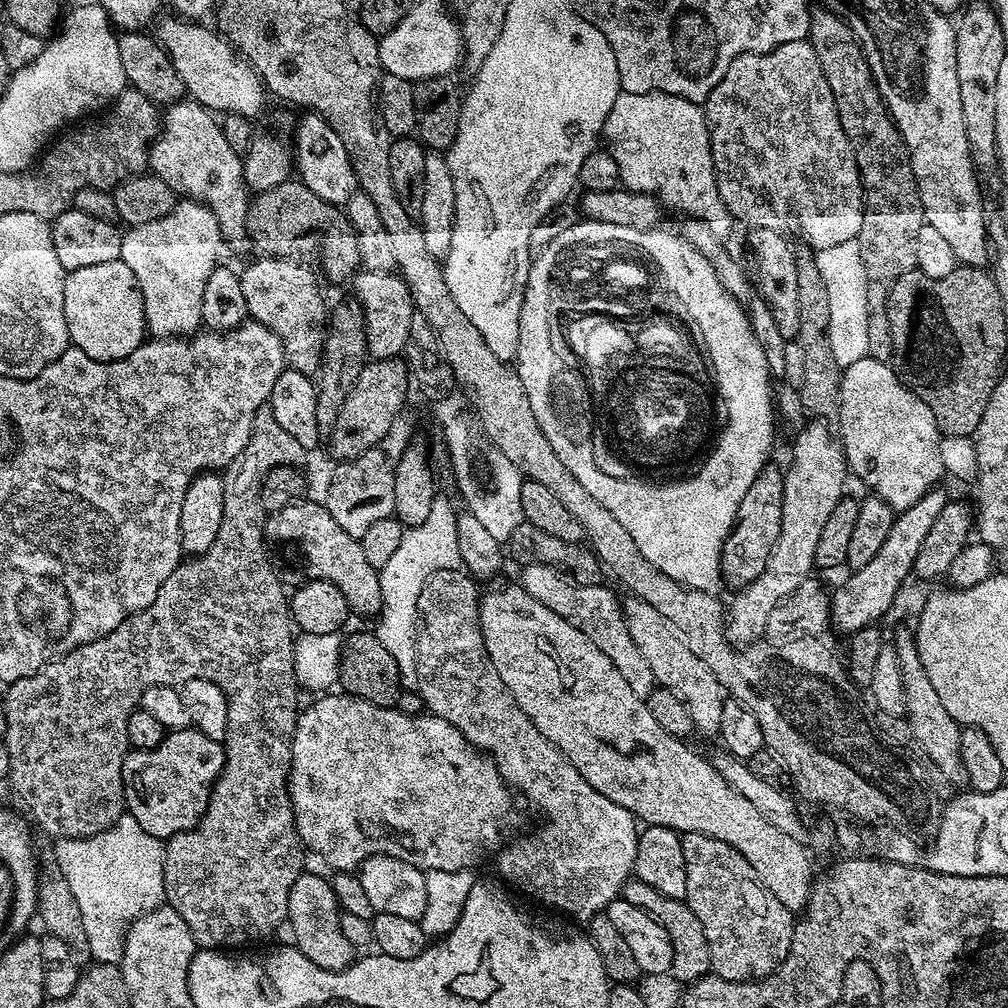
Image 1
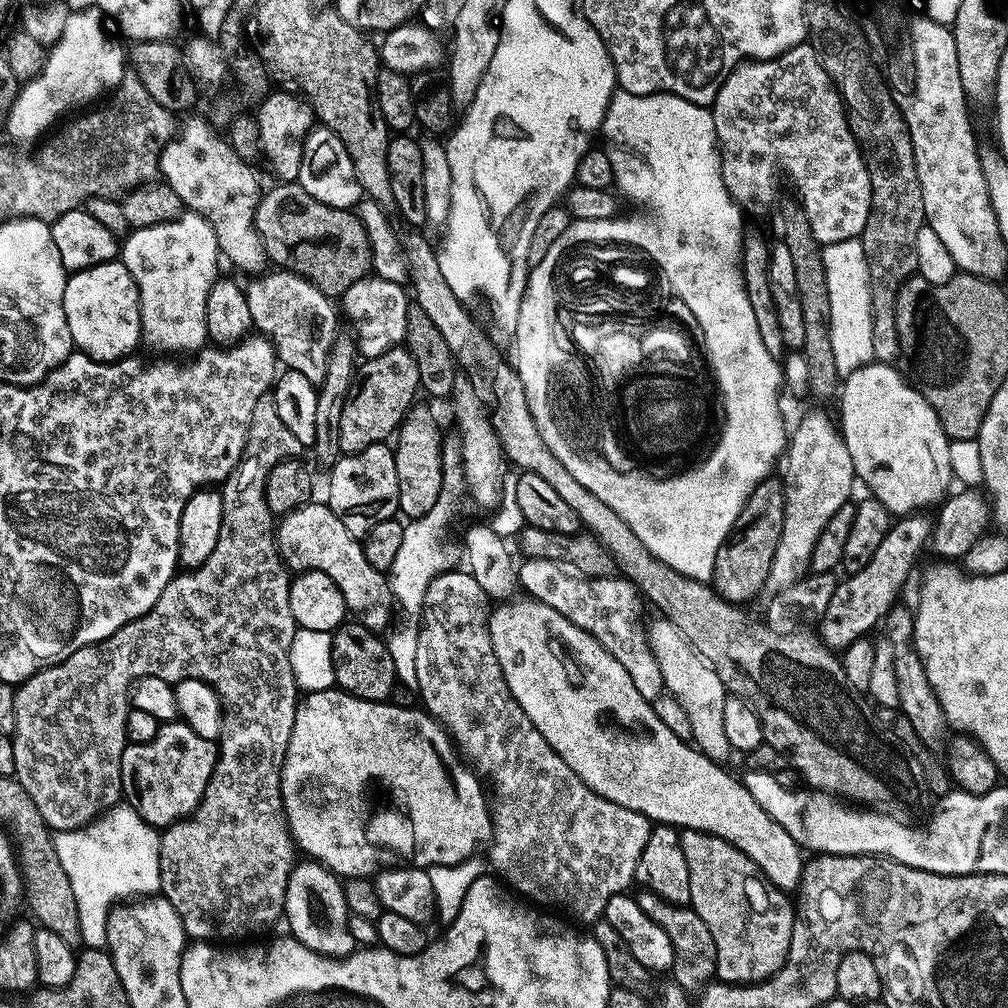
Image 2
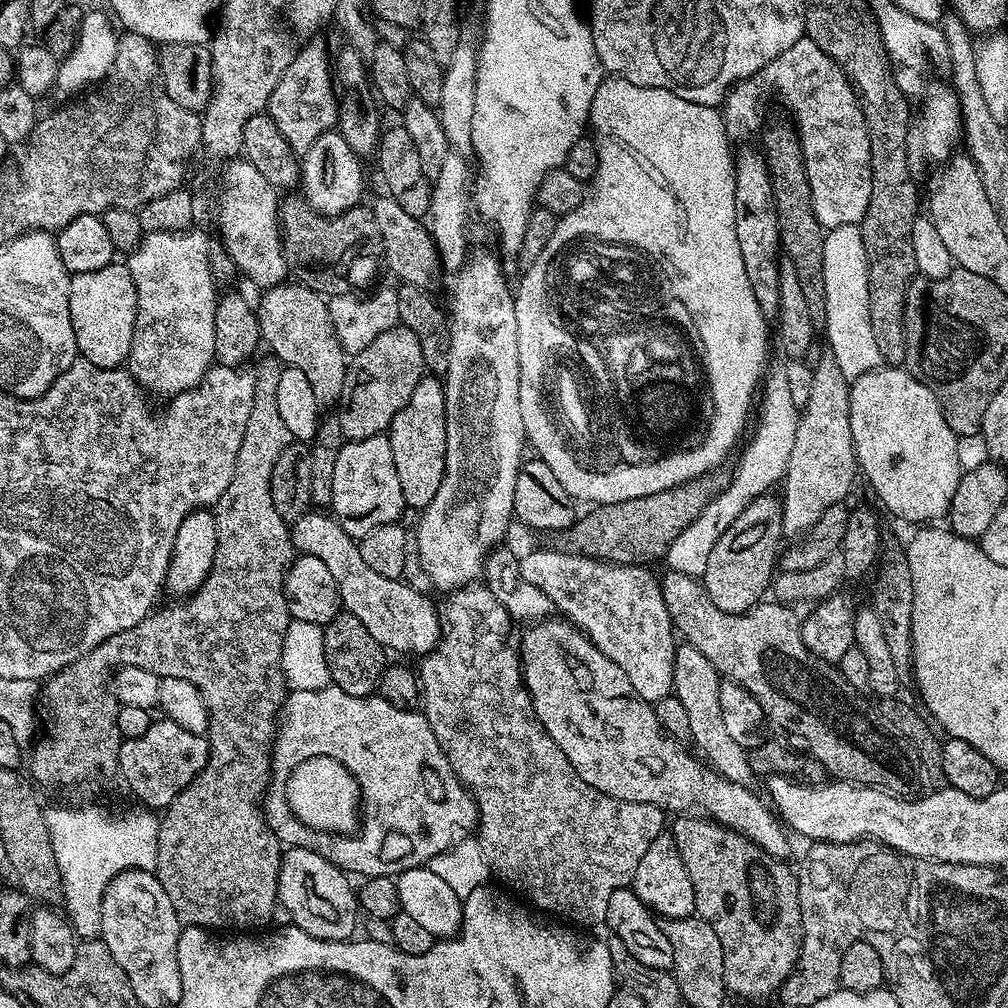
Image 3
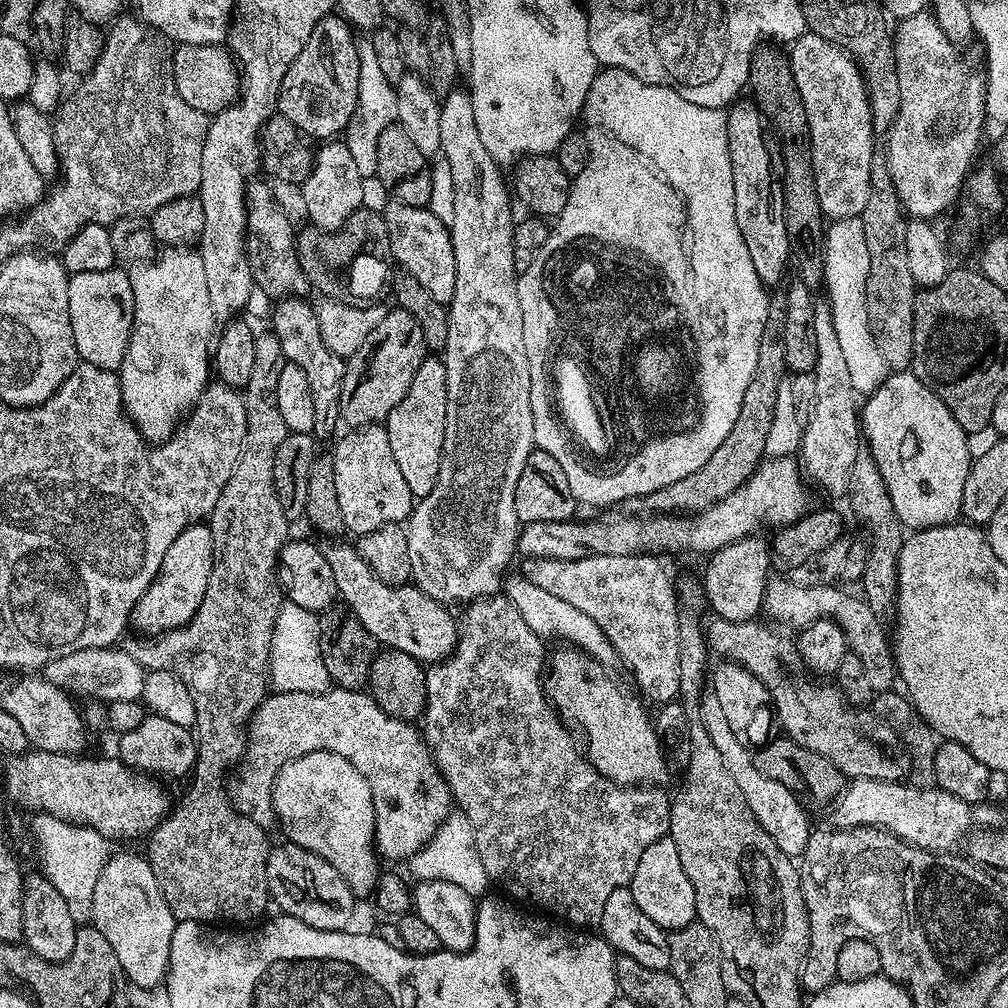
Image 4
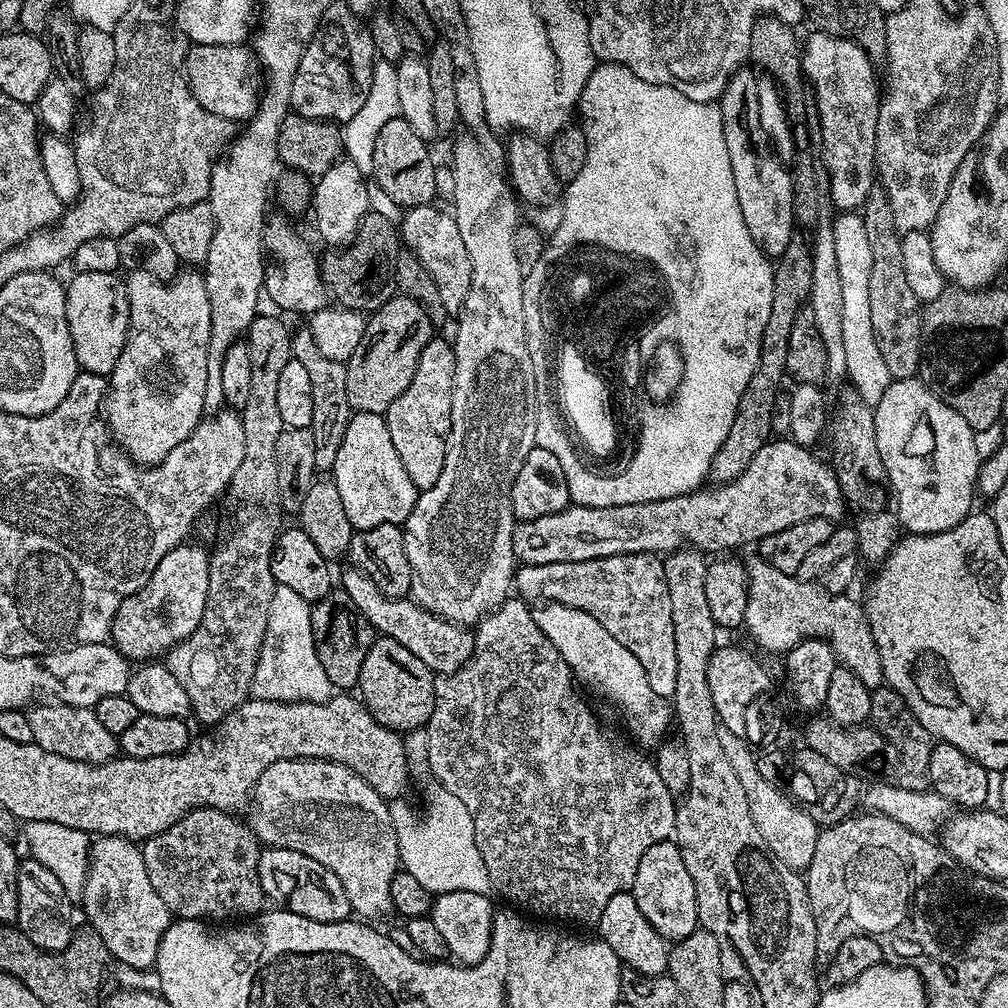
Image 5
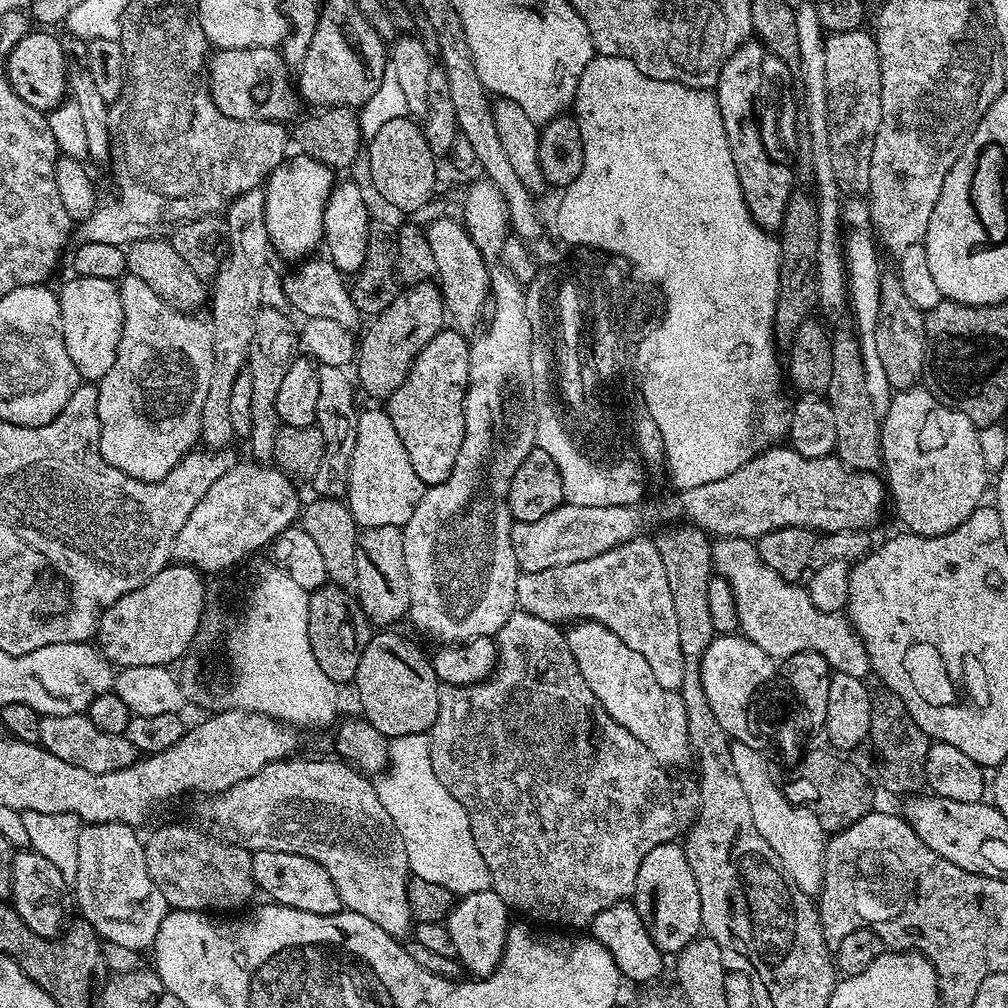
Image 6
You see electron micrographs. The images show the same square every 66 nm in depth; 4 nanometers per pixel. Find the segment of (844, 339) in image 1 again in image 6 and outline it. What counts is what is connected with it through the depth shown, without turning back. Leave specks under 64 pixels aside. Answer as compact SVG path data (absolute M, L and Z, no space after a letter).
M867 227L856 228L852 233L847 233L844 245L844 262L848 272L848 295L850 297L850 312L856 315L855 327L858 329L860 339L860 357L864 363L866 374L866 394L870 394L870 403L874 405L877 417L883 418L890 406L894 389L886 379L886 369L878 355L878 345L872 341L874 326L878 322L878 306L880 305L880 256L876 253L878 242Z

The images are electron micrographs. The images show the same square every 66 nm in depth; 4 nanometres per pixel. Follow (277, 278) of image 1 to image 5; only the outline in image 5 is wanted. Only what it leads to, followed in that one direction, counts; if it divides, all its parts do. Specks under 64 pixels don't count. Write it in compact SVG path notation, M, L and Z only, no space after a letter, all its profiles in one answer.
M307 328L300 329L292 338L293 359L302 363L309 373L310 384L313 387L313 417L310 430L314 434L314 460L318 472L329 473L338 456L338 448L345 438L346 428L349 425L351 408L347 397L346 387L347 365L338 361L323 357L318 346L314 343L313 335Z

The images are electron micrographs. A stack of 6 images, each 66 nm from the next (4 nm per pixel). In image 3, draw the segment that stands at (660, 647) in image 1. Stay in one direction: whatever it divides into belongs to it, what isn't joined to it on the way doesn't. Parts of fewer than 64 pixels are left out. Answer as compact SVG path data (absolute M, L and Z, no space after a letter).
M684 642L677 647L672 692L686 710L692 735L691 743L696 744L697 748L695 751L703 757L712 771L717 772L724 779L748 786L753 783L754 777L750 770L747 751L742 746L738 746L738 742L734 742L732 735L726 731L722 719L722 706L718 702L721 683L722 677L715 666L708 662L694 646Z

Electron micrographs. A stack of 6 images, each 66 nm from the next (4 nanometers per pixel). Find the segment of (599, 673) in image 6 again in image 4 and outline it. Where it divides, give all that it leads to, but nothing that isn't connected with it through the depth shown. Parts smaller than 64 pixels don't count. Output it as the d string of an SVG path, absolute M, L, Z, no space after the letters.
M505 575L502 581L503 595L507 596L510 602L514 602L518 614L522 614L526 626L530 626L534 634L538 634L541 638L553 636L554 639L560 640L556 642L567 642L571 647L579 648L586 655L593 656L602 665L612 666L612 663L617 663L618 657L612 649L612 644L592 618L586 618L586 614L582 614L582 610L576 609L575 606L570 606L570 602L542 590L542 586L534 586L534 582L530 582L527 576L512 575Z

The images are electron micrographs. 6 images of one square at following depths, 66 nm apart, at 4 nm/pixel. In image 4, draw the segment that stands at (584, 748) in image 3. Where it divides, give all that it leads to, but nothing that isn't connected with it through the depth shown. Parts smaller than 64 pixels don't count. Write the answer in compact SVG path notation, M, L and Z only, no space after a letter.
M571 646L557 648L560 649L550 656L546 695L561 717L572 719L584 731L588 743L586 759L596 773L621 786L667 785L670 760L656 736L653 717L643 708L645 705L639 699L636 701L593 656Z

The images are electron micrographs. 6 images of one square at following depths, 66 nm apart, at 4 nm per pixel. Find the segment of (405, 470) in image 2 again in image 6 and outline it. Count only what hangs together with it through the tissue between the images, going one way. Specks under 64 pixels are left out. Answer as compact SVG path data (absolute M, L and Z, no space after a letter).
M441 330L437 336L430 338L430 342L426 342L412 364L406 382L402 382L402 386L398 386L398 390L394 390L394 394L386 400L390 422L394 422L394 430L398 430L398 438L402 438L402 446L406 446L406 454L410 454L410 462L414 462L414 471L425 486L441 484L450 478L454 458L458 458L464 437L464 391L468 389L469 341L465 333L459 330L448 331Z

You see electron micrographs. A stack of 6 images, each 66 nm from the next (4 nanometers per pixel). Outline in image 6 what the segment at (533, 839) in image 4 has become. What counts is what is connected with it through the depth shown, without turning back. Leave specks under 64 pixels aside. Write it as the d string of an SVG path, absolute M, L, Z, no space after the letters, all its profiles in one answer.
M517 610L506 618L503 626L497 630L496 668L488 679L481 684L467 684L441 687L440 709L438 718L434 718L434 726L428 736L430 746L430 762L434 766L434 774L438 774L438 782L462 802L466 814L470 818L470 826L474 834L474 846L478 846L478 854L486 858L486 866L490 866L492 891L496 892L508 905L509 909L525 912L527 919L541 920L541 925L563 926L568 930L584 930L606 906L614 906L620 900L628 900L635 893L638 866L642 866L642 858L654 850L654 846L662 846L673 839L672 831L677 831L674 814L671 808L672 780L667 776L665 765L656 761L654 754L626 730L626 726L618 726L610 714L594 698L594 690L586 686L586 678L578 670L574 662L574 654L570 654L567 635L559 627L534 614Z

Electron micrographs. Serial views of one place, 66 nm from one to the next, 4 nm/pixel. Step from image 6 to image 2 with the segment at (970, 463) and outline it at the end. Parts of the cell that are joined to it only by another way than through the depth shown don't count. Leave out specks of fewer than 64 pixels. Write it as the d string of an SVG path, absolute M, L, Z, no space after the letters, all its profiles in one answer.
M873 362L843 377L839 389L840 416L838 427L844 434L846 450L854 462L856 480L864 483L878 502L897 517L928 510L931 504L939 505L949 495L954 477L950 462L950 441L938 422L938 414L926 398L903 375L895 372L892 364Z

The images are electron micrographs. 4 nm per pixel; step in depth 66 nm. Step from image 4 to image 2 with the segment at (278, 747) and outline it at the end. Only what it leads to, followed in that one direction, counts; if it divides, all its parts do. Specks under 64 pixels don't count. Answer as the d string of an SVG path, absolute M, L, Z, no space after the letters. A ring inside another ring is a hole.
M335 686L321 692L309 692L297 703L294 730L290 734L284 764L280 768L280 793L284 799L284 821L288 824L288 833L292 835L293 845L299 851L301 848L305 857L315 860L317 864L324 865L325 868L335 872L341 878L368 878L379 873L382 868L380 848L392 856L397 856L400 859L397 861L403 862L405 865L425 870L437 864L460 864L461 861L469 859L475 853L472 851L479 844L487 845L492 835L490 804L486 799L485 789L482 784L482 789L480 789L479 783L481 784L481 781L478 779L477 773L467 763L462 762L448 733L441 728L440 723L433 716L428 715L427 711L416 706L404 708L395 702L363 700L357 696L351 696L349 692L342 692ZM311 780L321 780L330 791L344 796L333 806L332 812L323 812L318 805L304 800L304 784L310 783Z

